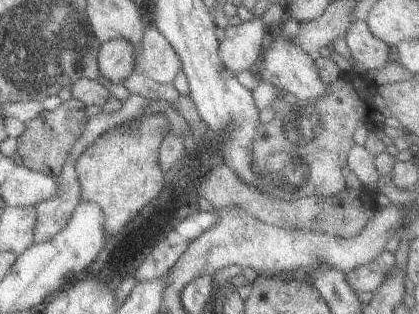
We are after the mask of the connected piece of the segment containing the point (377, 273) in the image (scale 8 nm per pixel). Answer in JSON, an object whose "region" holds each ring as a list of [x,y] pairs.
{"region":[[[384,250],[372,262],[363,264],[345,274],[346,282],[348,282],[348,286],[356,293],[374,292],[376,288],[382,286],[382,282],[386,280],[388,272],[394,268],[394,261],[394,253]]]}

